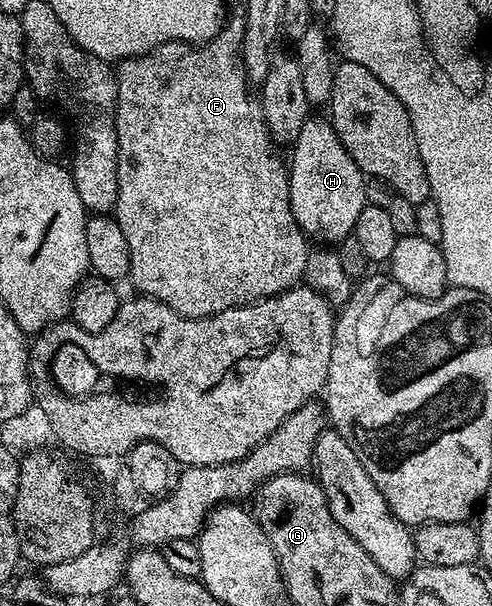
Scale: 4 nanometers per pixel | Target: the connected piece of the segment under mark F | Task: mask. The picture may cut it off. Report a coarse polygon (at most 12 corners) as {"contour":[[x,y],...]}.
{"contour":[[244,20],[121,58],[114,218],[188,319],[309,240]]}

